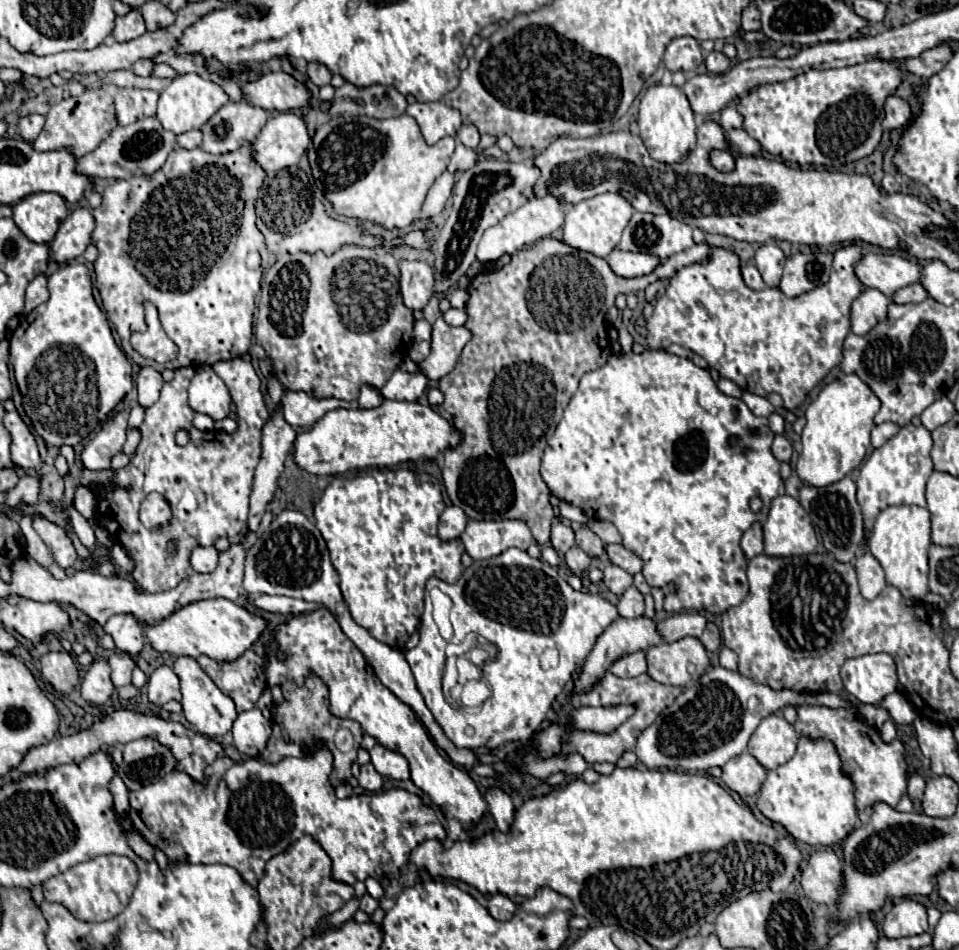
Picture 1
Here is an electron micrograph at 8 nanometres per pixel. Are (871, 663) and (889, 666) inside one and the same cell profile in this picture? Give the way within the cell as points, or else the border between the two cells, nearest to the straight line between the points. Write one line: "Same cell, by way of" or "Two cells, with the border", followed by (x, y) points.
Same cell, by way of (888, 669)

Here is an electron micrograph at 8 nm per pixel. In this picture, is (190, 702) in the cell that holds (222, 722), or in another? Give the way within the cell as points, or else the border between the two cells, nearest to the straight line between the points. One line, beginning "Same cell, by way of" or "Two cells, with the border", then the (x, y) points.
Same cell, by way of (222, 730), (201, 724)

